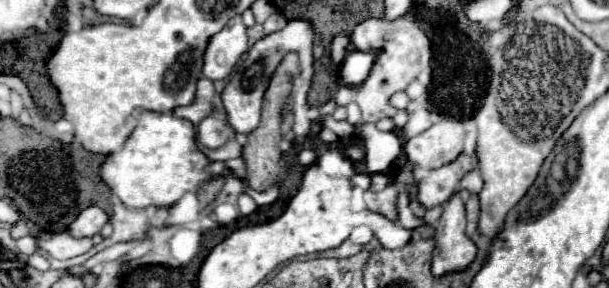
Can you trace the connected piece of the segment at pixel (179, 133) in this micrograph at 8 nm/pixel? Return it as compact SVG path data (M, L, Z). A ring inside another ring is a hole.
M144 111L124 147L106 155L106 161L100 165L100 177L126 207L170 207L184 193L196 193L212 177L210 165L196 145L192 123L172 113Z

